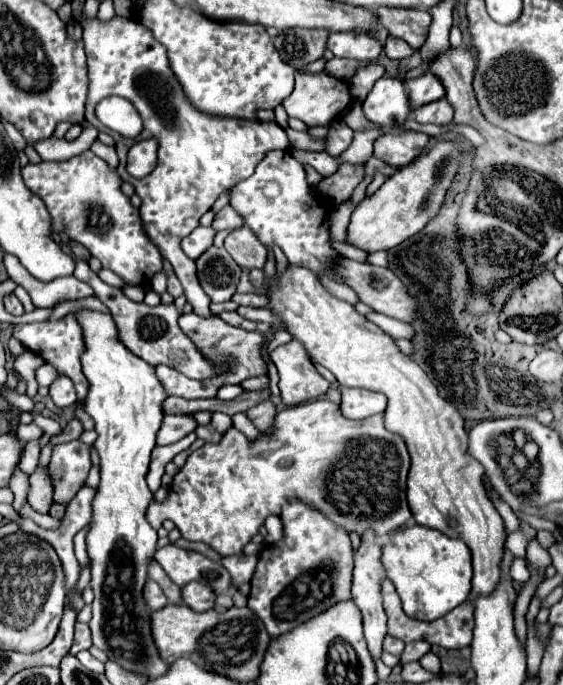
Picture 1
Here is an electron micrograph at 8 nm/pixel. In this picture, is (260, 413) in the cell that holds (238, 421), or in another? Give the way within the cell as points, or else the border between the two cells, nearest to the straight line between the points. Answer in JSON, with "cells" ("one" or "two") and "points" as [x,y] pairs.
{"cells":"two","points":[[244,413],[247,415],[247,418],[249,418],[249,420],[251,420],[251,422],[253,422],[253,424],[257,427],[260,437]]}

